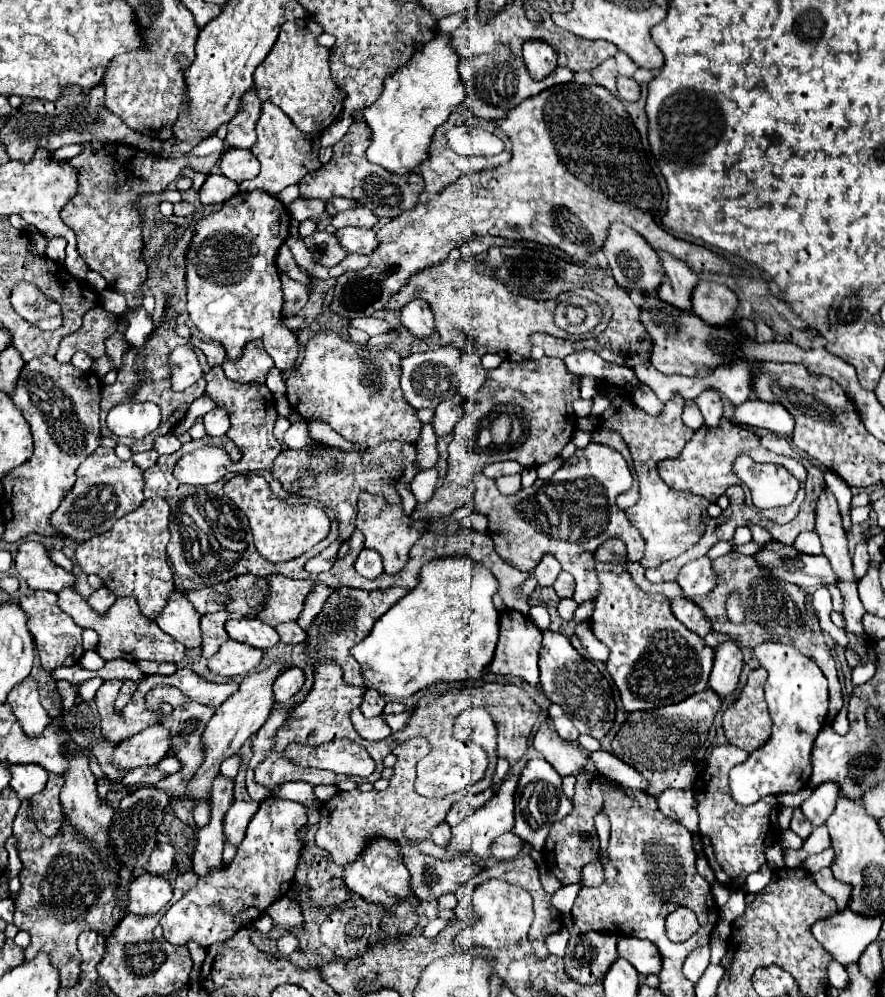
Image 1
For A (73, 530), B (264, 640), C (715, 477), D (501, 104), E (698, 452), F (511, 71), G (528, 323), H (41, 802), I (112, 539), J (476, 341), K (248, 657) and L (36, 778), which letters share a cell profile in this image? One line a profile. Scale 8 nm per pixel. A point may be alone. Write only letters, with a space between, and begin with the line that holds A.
A
B
C E
D F
G J
H
I
K
L

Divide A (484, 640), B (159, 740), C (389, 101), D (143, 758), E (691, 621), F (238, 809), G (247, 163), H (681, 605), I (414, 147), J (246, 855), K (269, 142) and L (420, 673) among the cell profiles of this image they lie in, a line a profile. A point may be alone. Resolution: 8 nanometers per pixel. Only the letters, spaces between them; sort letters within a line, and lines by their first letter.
A L
B D
C I
E H
F
G
J
K

